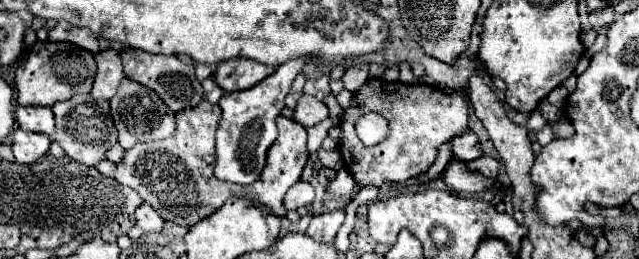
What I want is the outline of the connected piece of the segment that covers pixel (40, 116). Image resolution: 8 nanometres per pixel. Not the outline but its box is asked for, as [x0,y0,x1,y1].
[16,107,54,135]

